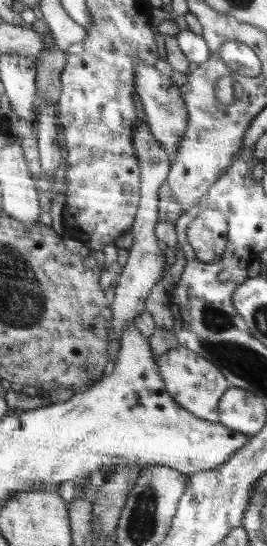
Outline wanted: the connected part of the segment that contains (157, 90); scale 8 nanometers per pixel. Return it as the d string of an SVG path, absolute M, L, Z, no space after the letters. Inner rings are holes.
M138 61L136 72L138 74L139 96L144 106L146 123L150 132L152 132L152 136L162 144L162 150L166 150L166 153L172 159L178 152L178 144L180 144L184 130L188 126L188 109L186 109L186 103L182 99L182 93L170 78L158 73L153 66L141 65Z

